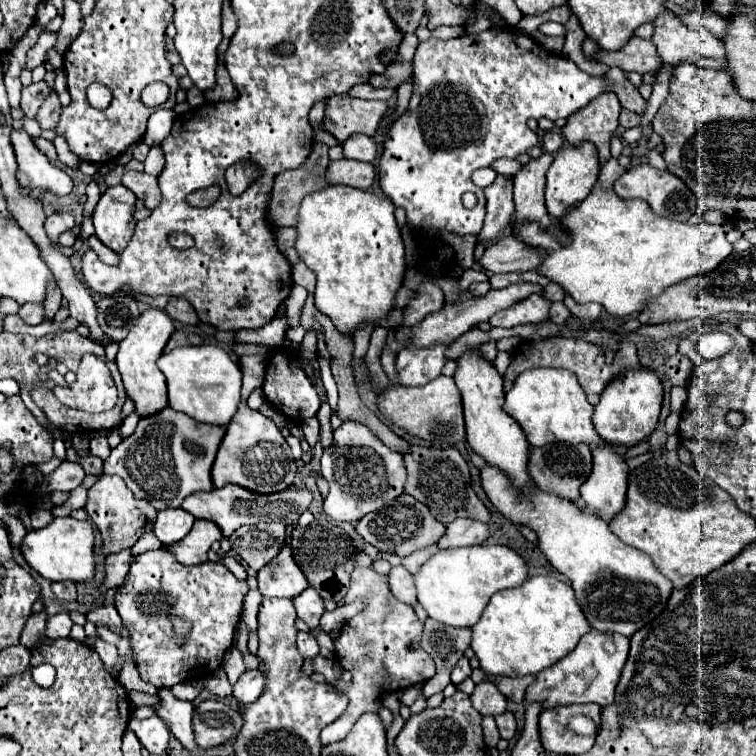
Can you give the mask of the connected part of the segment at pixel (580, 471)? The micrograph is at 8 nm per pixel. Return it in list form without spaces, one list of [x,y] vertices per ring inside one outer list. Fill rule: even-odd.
[[[549,443],[543,447],[533,447],[529,455],[529,473],[535,481],[535,485],[541,491],[555,493],[561,499],[567,499],[571,503],[577,501],[579,487],[585,483],[593,469],[593,455],[589,445],[569,445],[569,443]]]

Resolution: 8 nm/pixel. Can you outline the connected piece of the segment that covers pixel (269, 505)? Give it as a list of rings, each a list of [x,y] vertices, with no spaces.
[[[301,483],[301,485],[291,485],[281,493],[269,493],[269,495],[261,495],[255,491],[247,491],[241,489],[241,485],[225,485],[221,489],[213,489],[209,493],[195,493],[189,495],[181,509],[189,511],[191,515],[195,515],[195,519],[209,519],[213,523],[217,523],[223,531],[225,537],[229,537],[235,529],[239,529],[241,525],[257,525],[259,521],[273,521],[273,519],[281,519],[285,521],[287,527],[291,527],[301,513],[309,511],[313,503],[313,491]]]

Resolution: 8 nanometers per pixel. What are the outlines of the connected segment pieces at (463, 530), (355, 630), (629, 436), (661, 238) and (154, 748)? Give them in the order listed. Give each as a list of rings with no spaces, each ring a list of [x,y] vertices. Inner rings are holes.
[[[459,517],[447,525],[445,537],[441,537],[439,547],[465,547],[465,545],[481,545],[489,537],[489,529],[485,523],[469,517]]]
[[[355,567],[351,573],[351,587],[345,595],[343,603],[353,603],[361,599],[365,609],[357,613],[353,619],[343,623],[341,635],[335,641],[337,661],[345,671],[351,673],[351,683],[337,681],[333,689],[343,693],[349,699],[347,721],[335,721],[321,731],[321,743],[329,745],[333,741],[341,741],[353,723],[363,713],[377,713],[381,709],[381,693],[395,691],[399,687],[409,687],[415,683],[425,683],[433,677],[433,659],[421,649],[421,631],[415,611],[393,597],[387,575],[379,575],[373,567]]]
[[[645,369],[627,371],[617,381],[611,381],[609,387],[601,393],[601,401],[595,407],[595,415],[593,415],[595,431],[607,445],[633,447],[645,441],[657,427],[661,401],[663,401],[663,387],[653,371],[645,371]]]
[[[611,157],[603,165],[593,191],[581,205],[563,217],[561,223],[565,223],[565,229],[573,237],[569,247],[563,249],[535,223],[525,223],[525,227],[515,229],[515,235],[525,243],[549,251],[539,267],[541,275],[559,283],[577,303],[595,301],[617,317],[643,311],[665,287],[677,285],[693,275],[709,273],[733,253],[733,245],[725,239],[725,229],[721,225],[707,221],[697,225],[671,221],[655,215],[641,199],[617,197],[613,184],[624,172],[619,161]]]
[[[153,715],[153,717],[143,719],[143,721],[131,719],[129,729],[135,731],[141,745],[147,747],[151,753],[155,753],[155,755],[165,753],[167,741],[169,741],[169,729],[159,715]]]

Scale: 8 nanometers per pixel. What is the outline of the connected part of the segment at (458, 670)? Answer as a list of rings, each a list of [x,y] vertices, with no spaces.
[[[463,657],[457,665],[455,665],[455,669],[453,669],[453,673],[451,673],[451,683],[457,687],[461,681],[465,681],[467,677],[471,675],[471,671],[469,671],[469,661],[467,661],[467,657]]]

